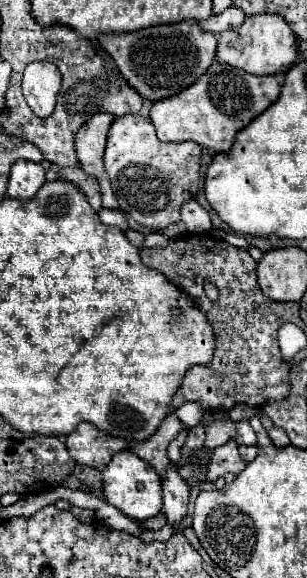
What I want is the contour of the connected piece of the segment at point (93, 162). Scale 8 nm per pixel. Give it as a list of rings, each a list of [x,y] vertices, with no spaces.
[[[95,114],[91,120],[87,120],[81,130],[77,132],[75,138],[75,150],[81,162],[81,168],[95,176],[99,186],[101,186],[101,198],[103,198],[103,208],[109,210],[119,210],[119,204],[115,200],[115,194],[111,190],[111,182],[105,174],[103,166],[103,152],[105,152],[105,138],[109,132],[109,126],[113,122],[113,114]]]

